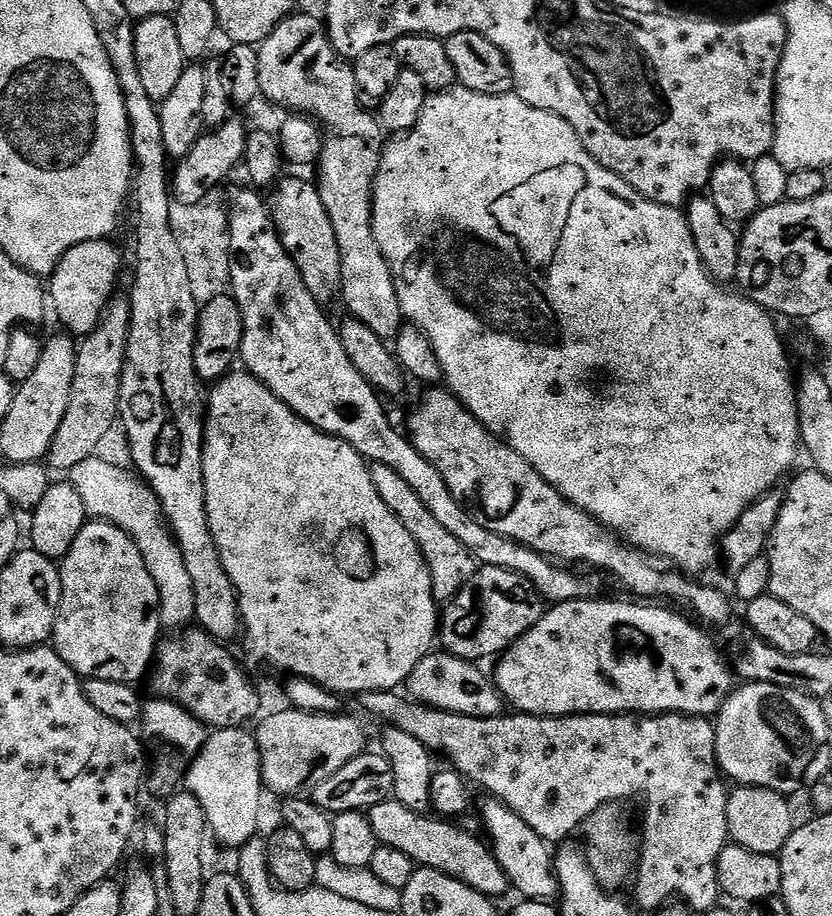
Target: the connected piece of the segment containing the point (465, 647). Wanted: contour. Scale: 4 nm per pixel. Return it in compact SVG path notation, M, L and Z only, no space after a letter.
M481 567L467 585L466 594L457 596L445 608L448 609L445 612L443 609L438 624L438 640L444 643L441 644L443 651L460 656L463 660L480 662L483 656L499 657L519 636L534 627L545 614L546 601L524 576L506 569Z

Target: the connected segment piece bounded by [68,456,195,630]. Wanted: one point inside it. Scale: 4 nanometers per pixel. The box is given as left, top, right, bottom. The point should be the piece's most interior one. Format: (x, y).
(110, 493)

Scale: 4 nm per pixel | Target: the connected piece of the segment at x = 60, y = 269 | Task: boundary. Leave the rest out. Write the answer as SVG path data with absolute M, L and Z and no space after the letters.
M107 239L91 240L74 246L58 262L50 283L50 308L65 324L73 337L84 338L101 322L109 301L117 291L116 279L120 276L120 252Z

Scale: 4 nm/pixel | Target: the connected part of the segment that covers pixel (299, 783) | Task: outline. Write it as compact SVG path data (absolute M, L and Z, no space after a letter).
M276 712L268 716L260 724L260 729L255 729L254 735L257 742L257 750L260 751L260 768L263 787L270 793L277 792L281 798L291 797L299 788L307 789L313 783L312 775L316 772L315 779L322 781L330 774L342 770L346 762L350 762L355 756L365 751L364 732L356 720L351 720L343 714L324 715L316 712Z

